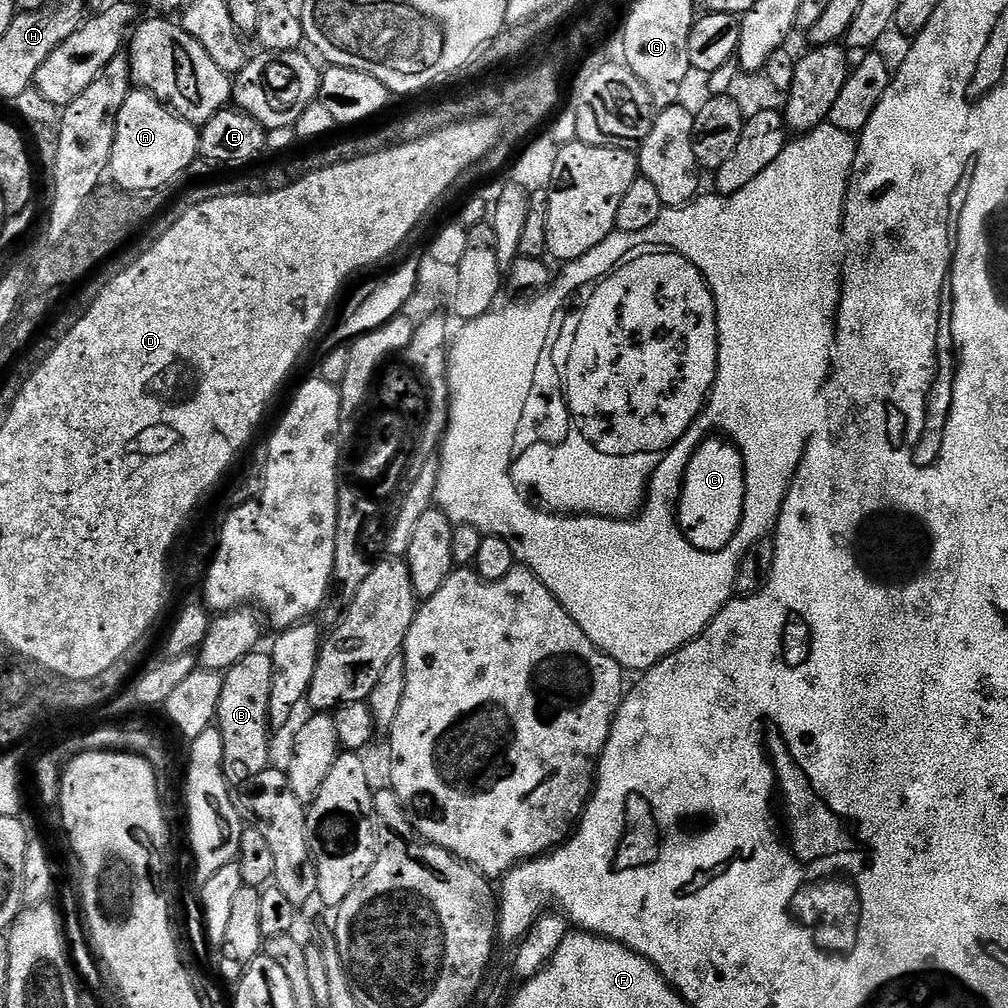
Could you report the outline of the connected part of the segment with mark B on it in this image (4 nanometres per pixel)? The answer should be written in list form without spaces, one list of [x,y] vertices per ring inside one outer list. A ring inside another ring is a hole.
[[[257,650],[223,673],[222,696],[218,698],[215,729],[222,738],[224,781],[230,786],[248,786],[255,775],[270,766],[268,760],[268,703],[272,681],[272,657]]]

